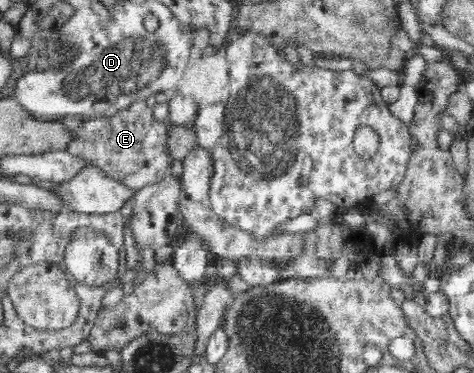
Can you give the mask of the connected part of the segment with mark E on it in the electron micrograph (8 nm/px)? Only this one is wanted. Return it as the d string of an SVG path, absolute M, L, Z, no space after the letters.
M136 98L132 106L112 116L87 118L76 130L70 130L71 139L66 146L67 151L70 156L92 161L94 166L100 167L110 177L136 190L162 180L170 172L166 143L170 128L167 121L161 122L154 117L153 108L156 104L156 98Z

